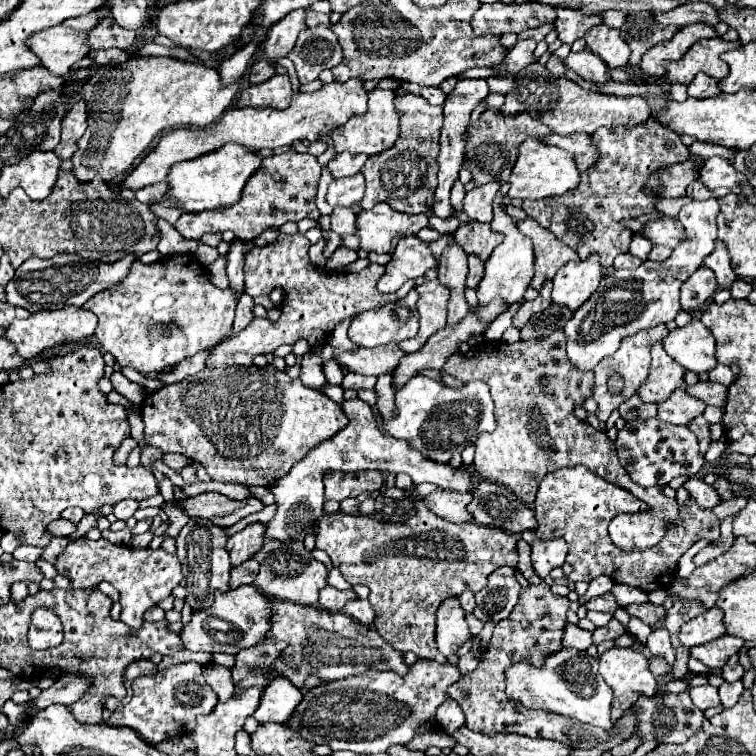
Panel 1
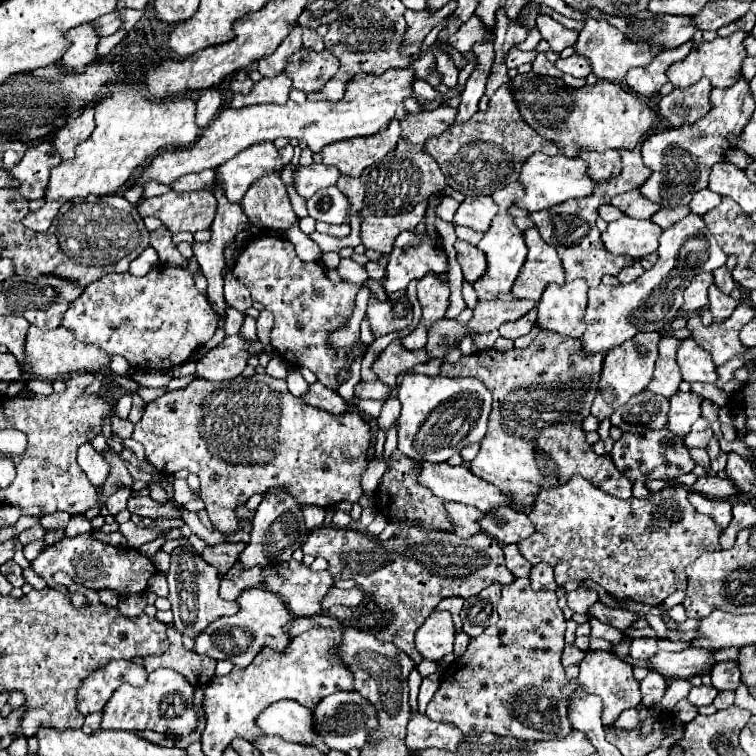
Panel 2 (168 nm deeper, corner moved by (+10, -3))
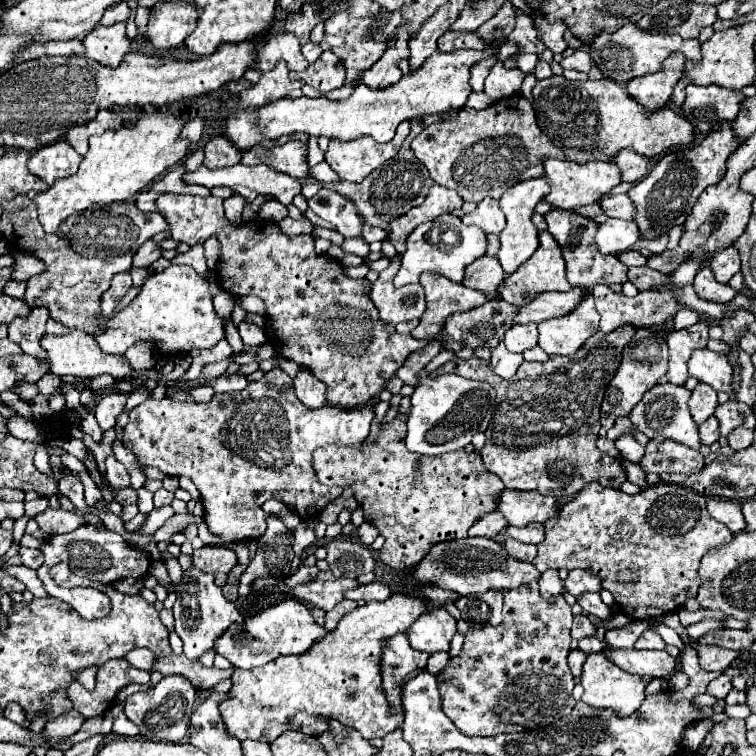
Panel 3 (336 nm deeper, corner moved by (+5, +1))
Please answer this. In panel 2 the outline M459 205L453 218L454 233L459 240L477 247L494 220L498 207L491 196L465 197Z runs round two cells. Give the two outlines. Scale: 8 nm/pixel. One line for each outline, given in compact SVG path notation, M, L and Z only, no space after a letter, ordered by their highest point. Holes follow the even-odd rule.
M491 196L465 197L459 205L460 207L453 218L455 225L468 227L474 231L482 231L482 233L488 231L498 211Z
M455 225L454 233L456 233L456 237L459 240L466 241L466 243L470 243L470 245L474 245L476 247L483 237L482 231L474 231L473 229L461 225Z

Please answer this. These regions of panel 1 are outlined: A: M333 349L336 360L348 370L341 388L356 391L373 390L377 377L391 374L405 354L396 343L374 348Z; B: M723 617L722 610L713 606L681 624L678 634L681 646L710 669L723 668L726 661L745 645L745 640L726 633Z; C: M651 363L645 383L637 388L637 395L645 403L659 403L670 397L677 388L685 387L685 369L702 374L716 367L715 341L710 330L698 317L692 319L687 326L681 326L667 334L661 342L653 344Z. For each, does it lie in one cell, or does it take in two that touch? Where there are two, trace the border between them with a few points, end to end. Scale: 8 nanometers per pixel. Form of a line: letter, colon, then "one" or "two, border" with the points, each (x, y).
A: two, border (348, 372), (362, 373), (376, 377)
B: two, border (725, 634), (709, 642), (695, 645), (688, 650)
C: two, border (661, 342), (663, 349), (684, 369)

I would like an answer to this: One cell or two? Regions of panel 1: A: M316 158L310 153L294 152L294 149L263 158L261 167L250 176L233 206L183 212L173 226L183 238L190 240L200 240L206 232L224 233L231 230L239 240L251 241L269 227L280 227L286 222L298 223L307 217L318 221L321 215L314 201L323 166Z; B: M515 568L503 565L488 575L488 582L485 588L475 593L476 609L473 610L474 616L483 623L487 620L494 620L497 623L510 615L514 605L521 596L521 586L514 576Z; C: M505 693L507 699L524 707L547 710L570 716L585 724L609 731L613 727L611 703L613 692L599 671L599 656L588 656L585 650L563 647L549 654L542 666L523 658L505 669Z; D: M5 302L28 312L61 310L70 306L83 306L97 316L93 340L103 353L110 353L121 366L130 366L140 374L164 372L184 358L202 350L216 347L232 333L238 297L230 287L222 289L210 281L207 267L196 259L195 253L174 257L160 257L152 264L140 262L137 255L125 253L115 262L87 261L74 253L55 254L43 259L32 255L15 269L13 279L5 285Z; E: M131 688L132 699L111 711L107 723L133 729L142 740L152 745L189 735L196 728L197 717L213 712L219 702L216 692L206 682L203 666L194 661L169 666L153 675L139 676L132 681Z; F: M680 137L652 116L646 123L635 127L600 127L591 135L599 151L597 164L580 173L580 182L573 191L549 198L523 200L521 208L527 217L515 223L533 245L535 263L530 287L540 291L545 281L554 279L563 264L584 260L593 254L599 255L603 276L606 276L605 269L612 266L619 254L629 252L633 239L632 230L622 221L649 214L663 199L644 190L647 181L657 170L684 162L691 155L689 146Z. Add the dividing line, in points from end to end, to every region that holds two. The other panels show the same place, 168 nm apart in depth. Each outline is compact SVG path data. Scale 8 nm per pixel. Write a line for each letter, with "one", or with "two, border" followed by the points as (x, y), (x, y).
A: one
B: one
C: one
D: two, border (137, 258), (130, 265), (129, 271), (119, 283), (98, 291), (83, 305)
E: one
F: two, border (527, 217), (535, 219), (542, 226), (549, 229), (559, 239), (569, 245), (581, 259)

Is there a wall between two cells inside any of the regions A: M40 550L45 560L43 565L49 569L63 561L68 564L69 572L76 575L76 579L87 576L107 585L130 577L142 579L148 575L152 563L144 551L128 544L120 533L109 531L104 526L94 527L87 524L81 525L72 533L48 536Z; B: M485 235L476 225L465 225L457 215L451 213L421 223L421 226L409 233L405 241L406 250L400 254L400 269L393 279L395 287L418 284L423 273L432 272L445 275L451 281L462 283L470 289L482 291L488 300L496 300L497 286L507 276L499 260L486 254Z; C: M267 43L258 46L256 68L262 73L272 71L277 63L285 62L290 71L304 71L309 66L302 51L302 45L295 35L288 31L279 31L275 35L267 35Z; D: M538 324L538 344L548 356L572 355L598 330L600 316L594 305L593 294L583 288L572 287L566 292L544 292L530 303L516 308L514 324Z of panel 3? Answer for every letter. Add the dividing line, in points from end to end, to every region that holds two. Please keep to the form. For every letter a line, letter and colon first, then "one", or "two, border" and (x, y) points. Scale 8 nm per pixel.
A: one
B: two, border (485, 254), (475, 258), (464, 269), (462, 282)
C: one
D: two, border (587, 291), (570, 311), (542, 320), (538, 324)

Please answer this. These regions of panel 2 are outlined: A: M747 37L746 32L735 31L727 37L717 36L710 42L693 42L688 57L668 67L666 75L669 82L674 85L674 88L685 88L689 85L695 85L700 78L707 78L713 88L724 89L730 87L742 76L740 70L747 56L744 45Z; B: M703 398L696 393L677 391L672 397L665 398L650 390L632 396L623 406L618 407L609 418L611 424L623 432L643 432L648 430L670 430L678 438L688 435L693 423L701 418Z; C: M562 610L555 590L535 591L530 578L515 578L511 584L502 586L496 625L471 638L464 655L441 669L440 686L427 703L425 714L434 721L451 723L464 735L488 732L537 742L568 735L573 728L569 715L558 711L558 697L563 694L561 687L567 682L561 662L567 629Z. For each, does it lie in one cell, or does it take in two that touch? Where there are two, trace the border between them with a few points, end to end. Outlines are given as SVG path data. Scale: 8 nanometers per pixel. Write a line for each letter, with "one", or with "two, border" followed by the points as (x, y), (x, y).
A: one
B: two, border (669, 398), (667, 413), (669, 429)
C: one

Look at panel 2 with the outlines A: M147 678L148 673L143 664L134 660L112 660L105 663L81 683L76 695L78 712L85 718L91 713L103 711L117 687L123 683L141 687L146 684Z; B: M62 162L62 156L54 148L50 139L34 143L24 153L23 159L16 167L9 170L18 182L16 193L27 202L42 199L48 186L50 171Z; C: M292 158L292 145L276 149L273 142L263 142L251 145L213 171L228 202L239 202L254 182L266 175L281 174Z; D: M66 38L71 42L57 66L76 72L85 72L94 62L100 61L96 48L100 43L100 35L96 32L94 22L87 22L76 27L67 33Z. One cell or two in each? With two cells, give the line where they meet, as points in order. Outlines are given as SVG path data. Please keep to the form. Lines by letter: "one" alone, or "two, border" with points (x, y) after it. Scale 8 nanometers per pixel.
A: one
B: one
C: one
D: one

